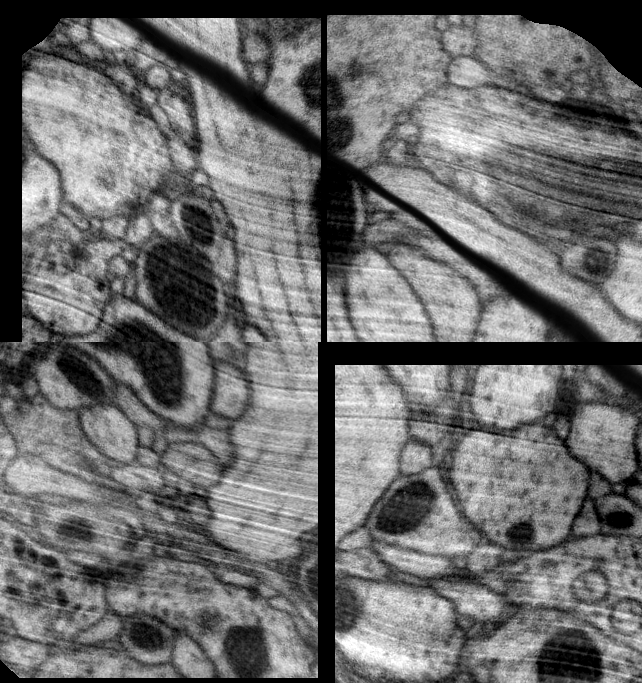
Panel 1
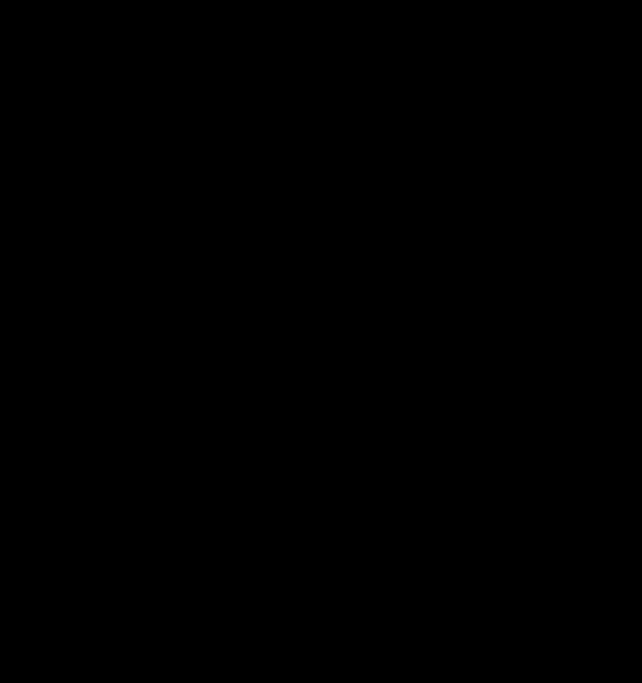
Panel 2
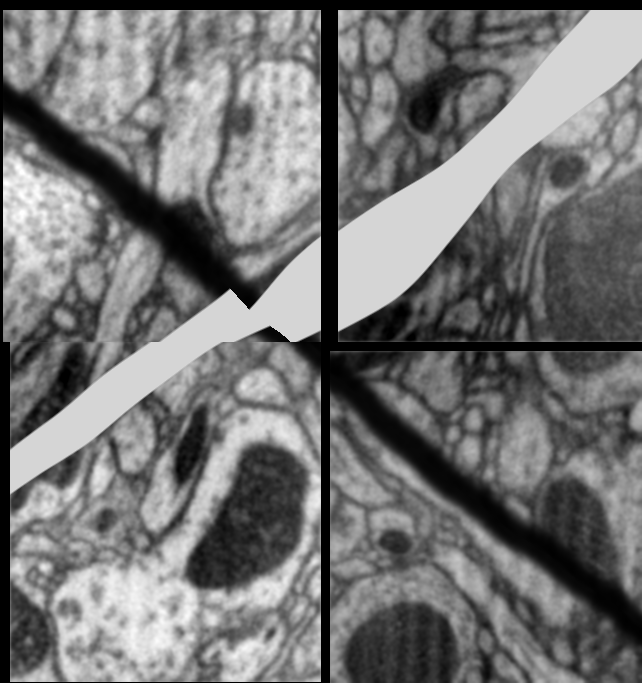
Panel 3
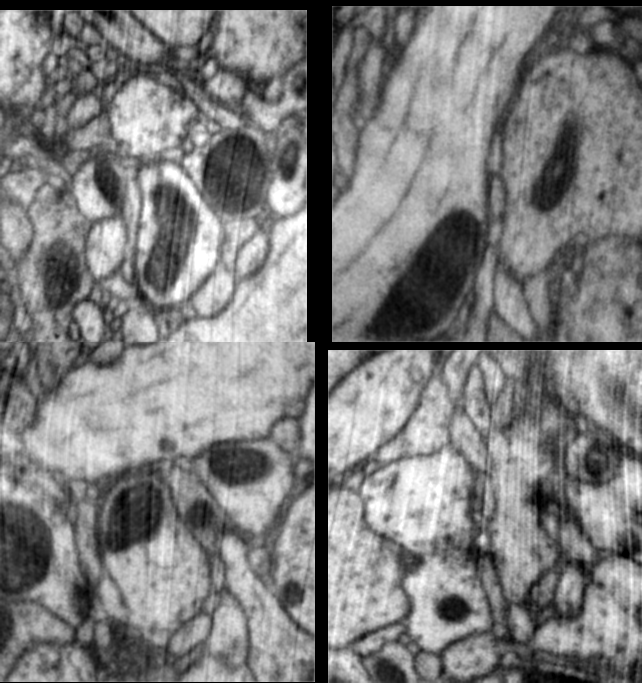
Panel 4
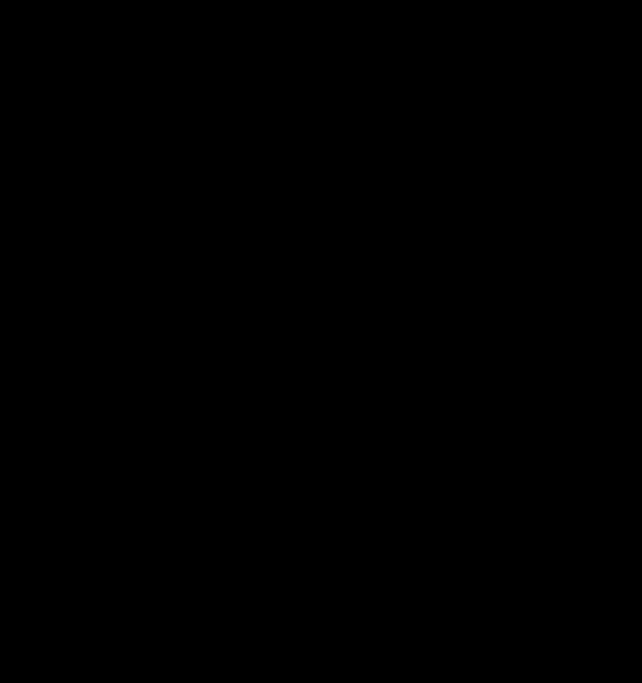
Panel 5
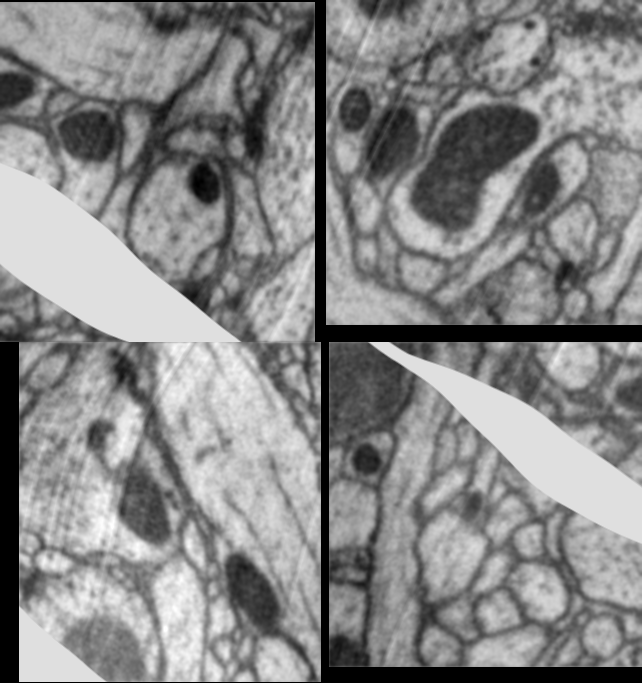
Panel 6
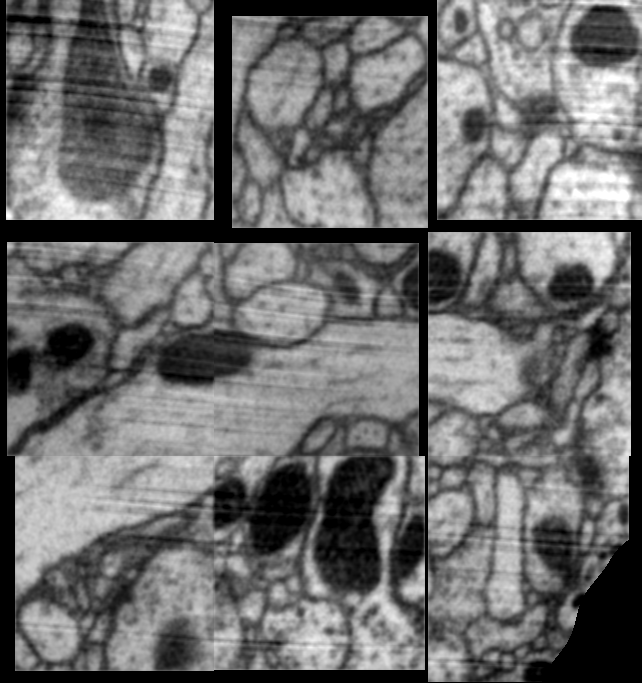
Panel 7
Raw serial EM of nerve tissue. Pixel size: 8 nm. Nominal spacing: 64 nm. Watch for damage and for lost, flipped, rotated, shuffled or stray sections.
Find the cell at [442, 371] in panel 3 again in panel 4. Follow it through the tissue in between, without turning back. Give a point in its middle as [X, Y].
[426, 433]

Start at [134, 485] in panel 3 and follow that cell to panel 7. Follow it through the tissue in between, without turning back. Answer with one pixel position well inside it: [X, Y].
[457, 599]

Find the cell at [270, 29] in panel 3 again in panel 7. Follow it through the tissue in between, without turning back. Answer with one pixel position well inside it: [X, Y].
[456, 22]

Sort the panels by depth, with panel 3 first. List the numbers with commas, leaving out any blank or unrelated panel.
3, 6, 7, 1, 4

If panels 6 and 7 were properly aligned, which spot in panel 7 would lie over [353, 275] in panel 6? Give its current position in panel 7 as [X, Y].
[324, 403]

